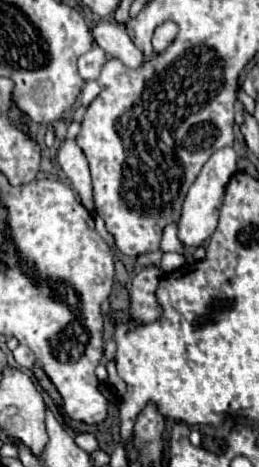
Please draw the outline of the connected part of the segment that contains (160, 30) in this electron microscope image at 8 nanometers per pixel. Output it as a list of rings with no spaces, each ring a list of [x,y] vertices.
[[[162,23],[160,27],[156,27],[154,37],[152,37],[152,47],[154,53],[162,53],[170,47],[170,43],[176,39],[178,35],[178,25],[176,23]]]

